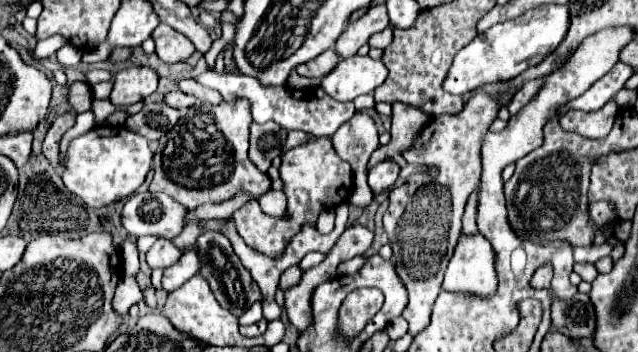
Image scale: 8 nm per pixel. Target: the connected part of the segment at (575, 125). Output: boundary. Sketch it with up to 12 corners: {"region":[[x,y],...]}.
{"region":[[616,102],[600,112],[568,112],[560,126],[584,138],[604,138]]}

